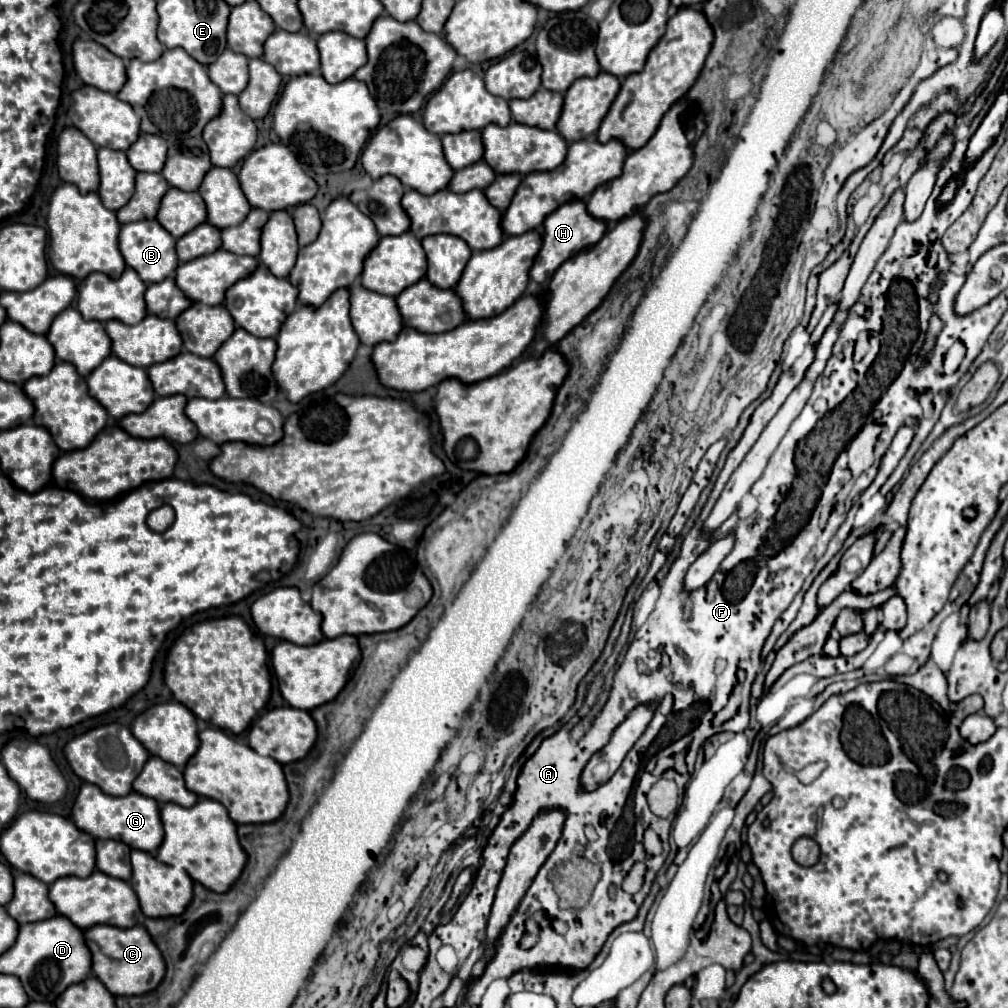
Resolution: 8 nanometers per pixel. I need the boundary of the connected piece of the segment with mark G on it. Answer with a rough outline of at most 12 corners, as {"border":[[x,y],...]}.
{"border":[[83,784],[75,826],[155,852],[159,804],[129,792],[115,798]]}

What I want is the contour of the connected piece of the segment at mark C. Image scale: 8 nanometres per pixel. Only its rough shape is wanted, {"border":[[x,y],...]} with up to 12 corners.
{"border":[[141,924],[85,930],[93,974],[115,996],[151,992],[165,960]]}

